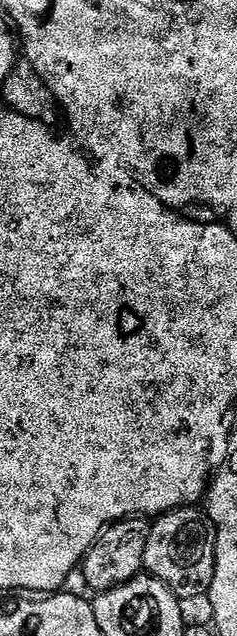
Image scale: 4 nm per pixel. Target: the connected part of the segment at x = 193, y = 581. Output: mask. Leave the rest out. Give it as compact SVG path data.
M187 507L185 509L173 509L171 513L161 514L151 524L150 531L146 534L146 546L144 547L145 572L149 576L160 579L160 583L168 586L177 595L179 601L207 595L212 587L212 575L214 574L214 542L207 522L203 520L200 513L200 518L198 518L197 512L199 513L197 508Z

